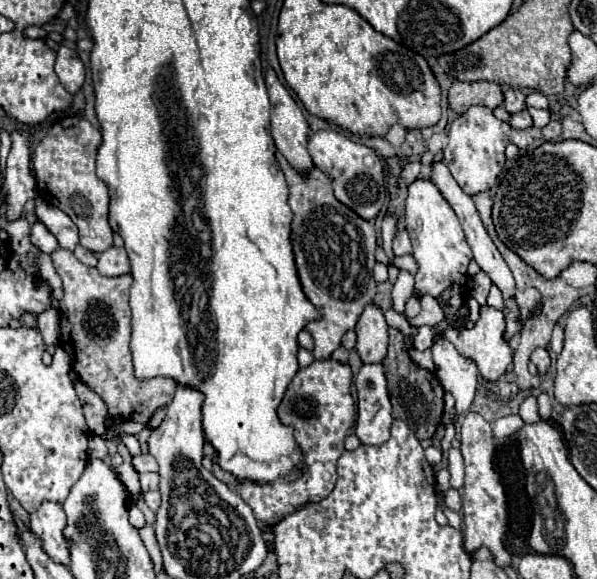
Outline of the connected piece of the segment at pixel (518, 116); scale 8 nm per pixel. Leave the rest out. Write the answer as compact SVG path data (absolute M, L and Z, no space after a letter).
M519 111L515 115L511 115L511 127L517 127L517 129L527 129L527 127L533 127L533 119L527 111Z

